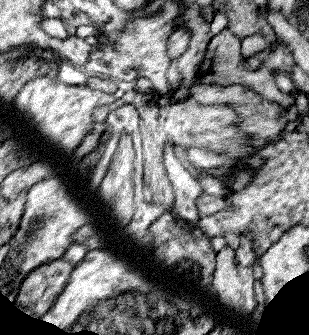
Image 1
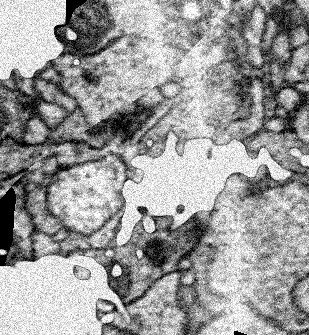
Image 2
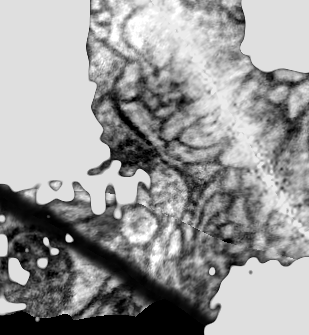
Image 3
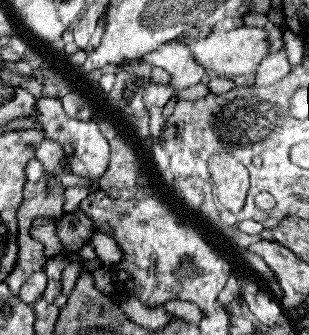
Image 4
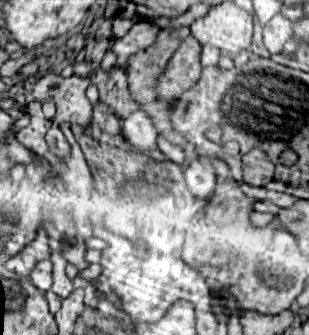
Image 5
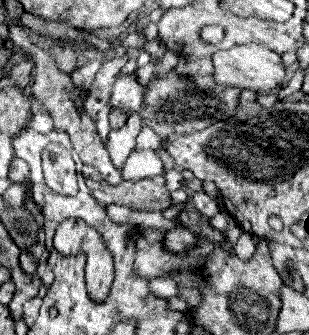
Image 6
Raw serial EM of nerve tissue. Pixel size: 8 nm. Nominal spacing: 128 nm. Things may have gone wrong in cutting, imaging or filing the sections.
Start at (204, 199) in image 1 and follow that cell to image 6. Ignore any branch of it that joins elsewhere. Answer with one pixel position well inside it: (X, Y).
(206, 205)

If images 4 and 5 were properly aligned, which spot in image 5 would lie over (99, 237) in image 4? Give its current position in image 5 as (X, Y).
(111, 240)

